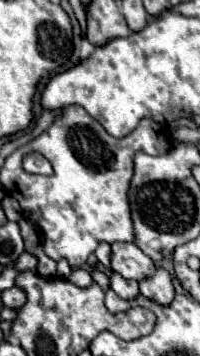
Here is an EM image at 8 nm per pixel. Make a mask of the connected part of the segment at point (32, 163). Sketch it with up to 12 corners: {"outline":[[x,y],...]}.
{"outline":[[37,152],[23,156],[23,170],[30,174],[53,174],[47,158]]}

